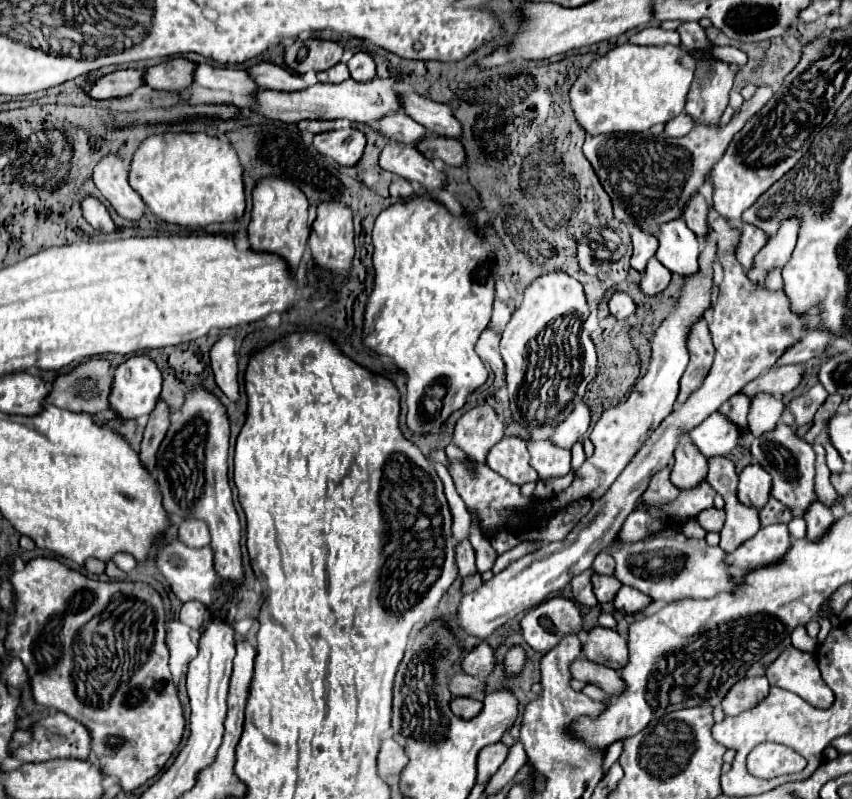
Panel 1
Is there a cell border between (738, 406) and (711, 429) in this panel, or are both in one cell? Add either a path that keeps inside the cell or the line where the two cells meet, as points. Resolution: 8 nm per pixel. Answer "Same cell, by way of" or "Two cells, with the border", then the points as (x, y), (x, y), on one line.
Two cells, with the border (719, 411), (720, 414), (725, 416), (725, 419), (730, 420), (731, 423), (735, 424), (735, 427), (739, 428), (741, 438)

